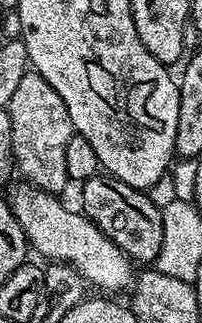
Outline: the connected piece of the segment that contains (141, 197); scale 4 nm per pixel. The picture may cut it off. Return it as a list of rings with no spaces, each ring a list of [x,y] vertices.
[[[99,174],[83,181],[81,188],[82,214],[87,216],[110,241],[120,247],[121,252],[131,261],[138,264],[155,263],[157,255],[160,254],[164,228],[161,226],[162,209],[152,203],[149,195],[106,174]]]

